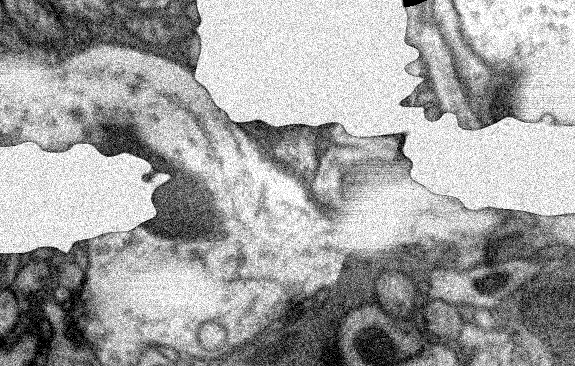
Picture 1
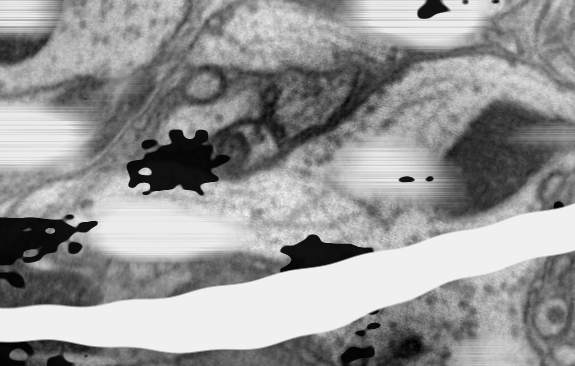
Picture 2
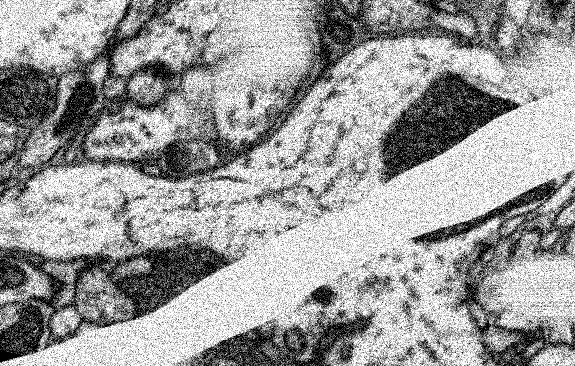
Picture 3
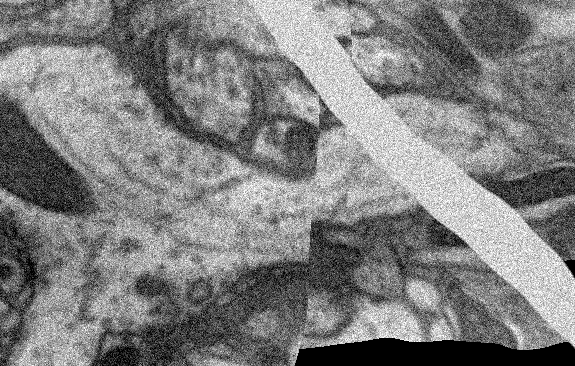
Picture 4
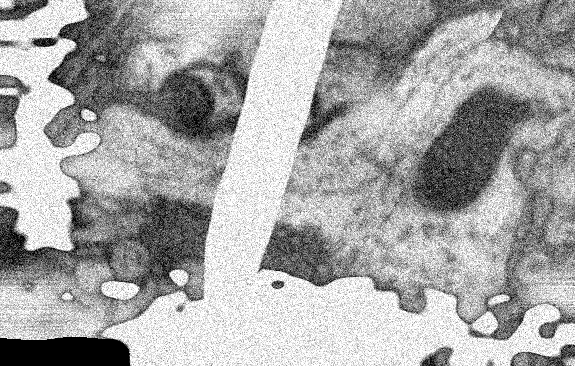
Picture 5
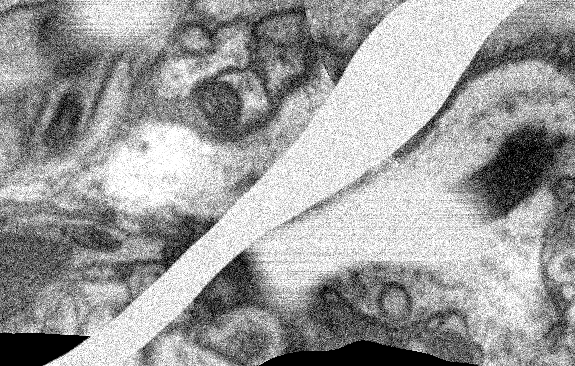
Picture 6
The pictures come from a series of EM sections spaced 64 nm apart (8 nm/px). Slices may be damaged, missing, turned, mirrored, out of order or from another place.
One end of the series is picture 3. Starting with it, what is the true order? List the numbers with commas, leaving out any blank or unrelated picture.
3, 4, 2, 5, 6, 1

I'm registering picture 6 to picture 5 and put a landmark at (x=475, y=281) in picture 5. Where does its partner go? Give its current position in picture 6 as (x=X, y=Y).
(x=511, y=284)

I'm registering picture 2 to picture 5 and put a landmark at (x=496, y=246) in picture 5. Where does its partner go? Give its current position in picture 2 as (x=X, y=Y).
(x=513, y=296)

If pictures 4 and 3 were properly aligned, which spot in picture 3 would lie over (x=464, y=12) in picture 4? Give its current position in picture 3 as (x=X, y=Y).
(x=55, y=82)

